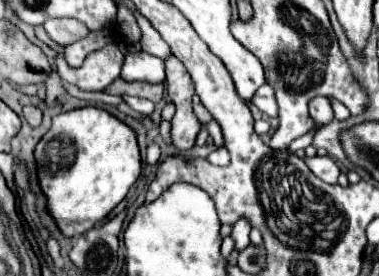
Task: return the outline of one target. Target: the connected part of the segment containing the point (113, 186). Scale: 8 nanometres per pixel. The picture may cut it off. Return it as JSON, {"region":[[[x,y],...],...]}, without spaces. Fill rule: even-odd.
{"region":[[[95,107],[55,115],[51,129],[35,145],[33,157],[47,211],[69,239],[103,221],[141,175],[141,155],[133,129]]]}

